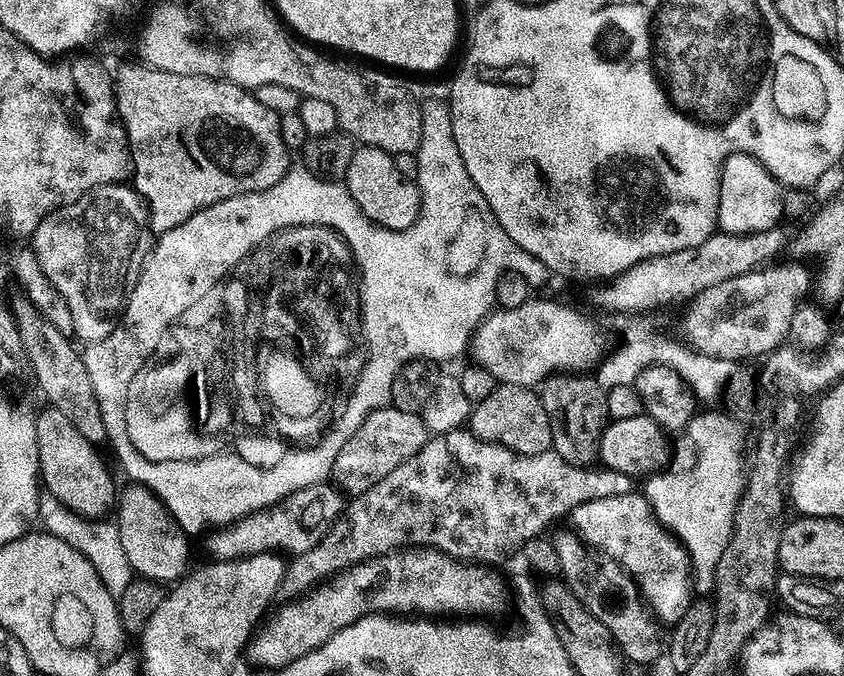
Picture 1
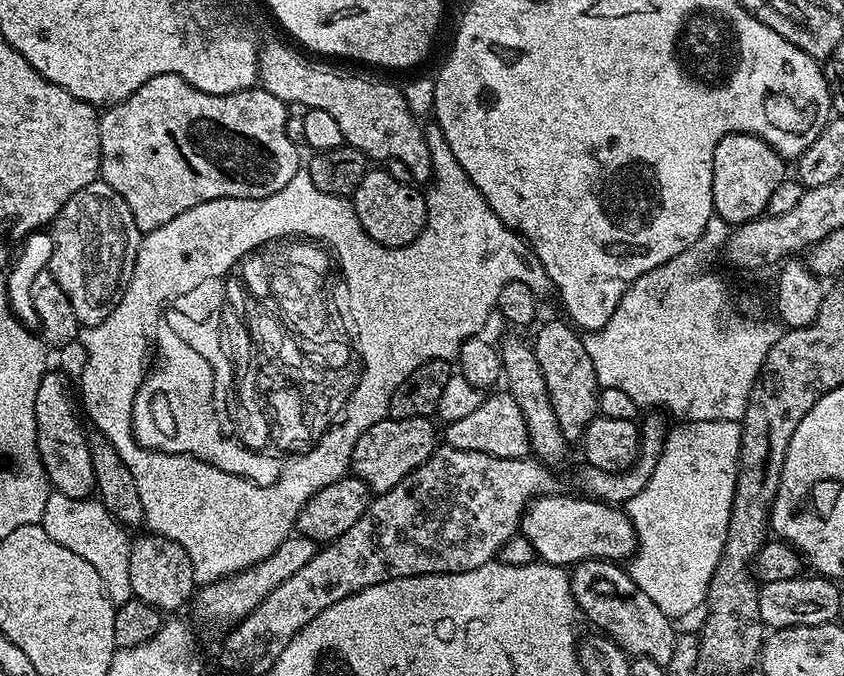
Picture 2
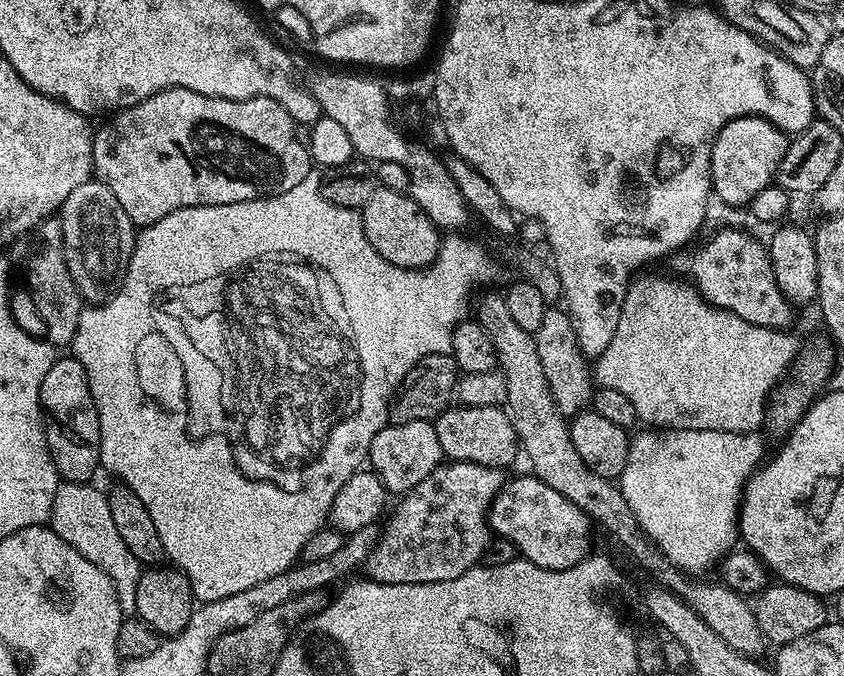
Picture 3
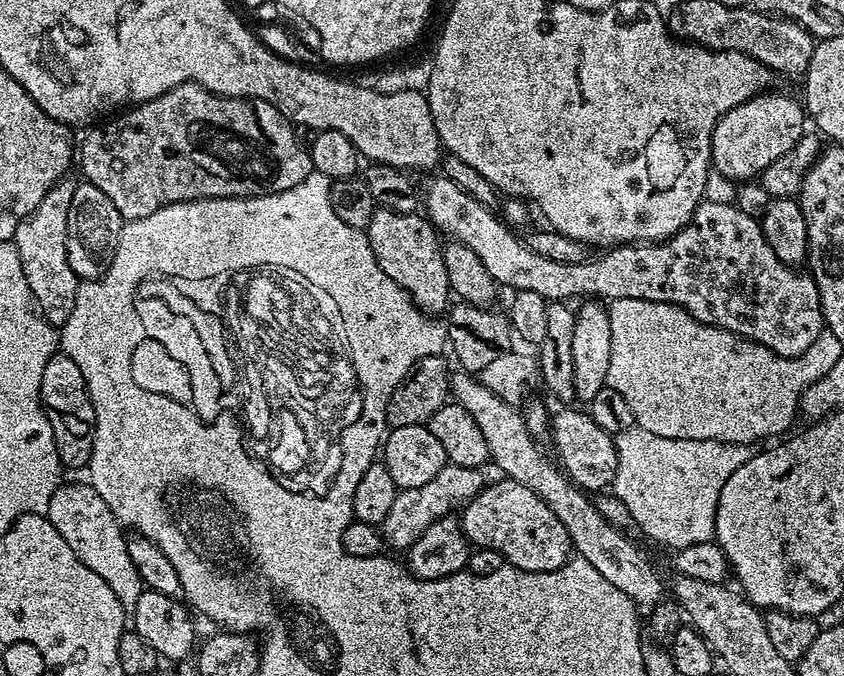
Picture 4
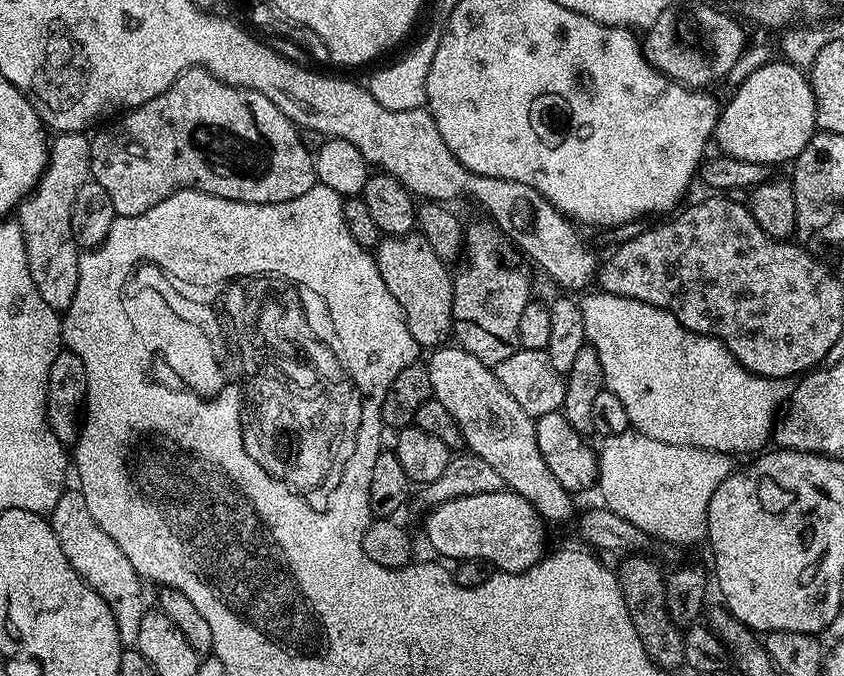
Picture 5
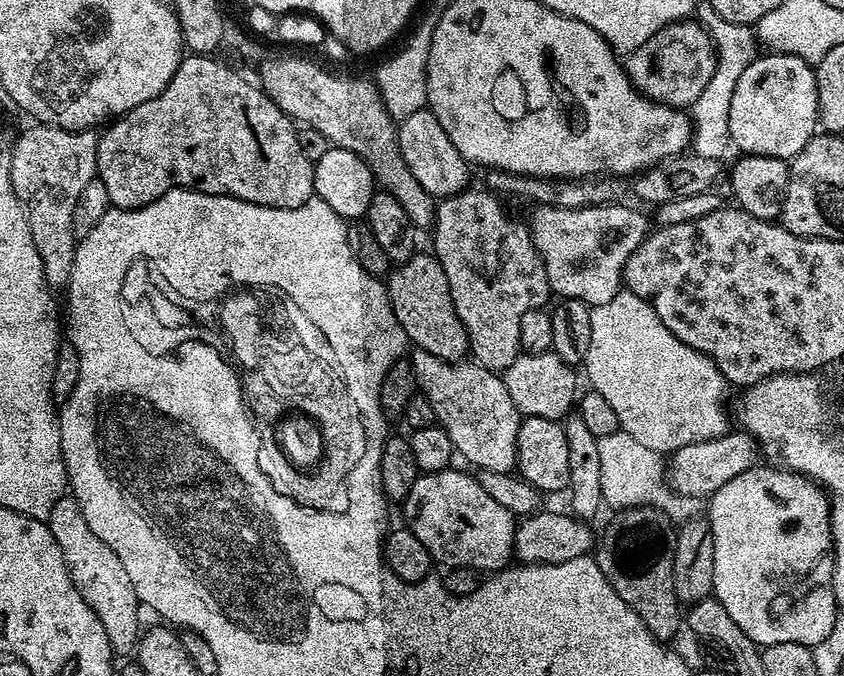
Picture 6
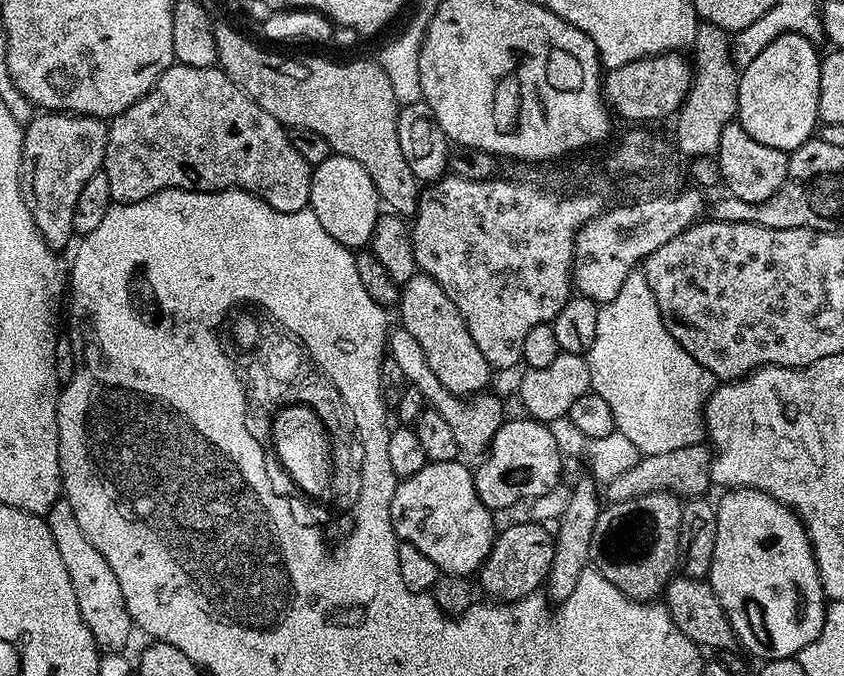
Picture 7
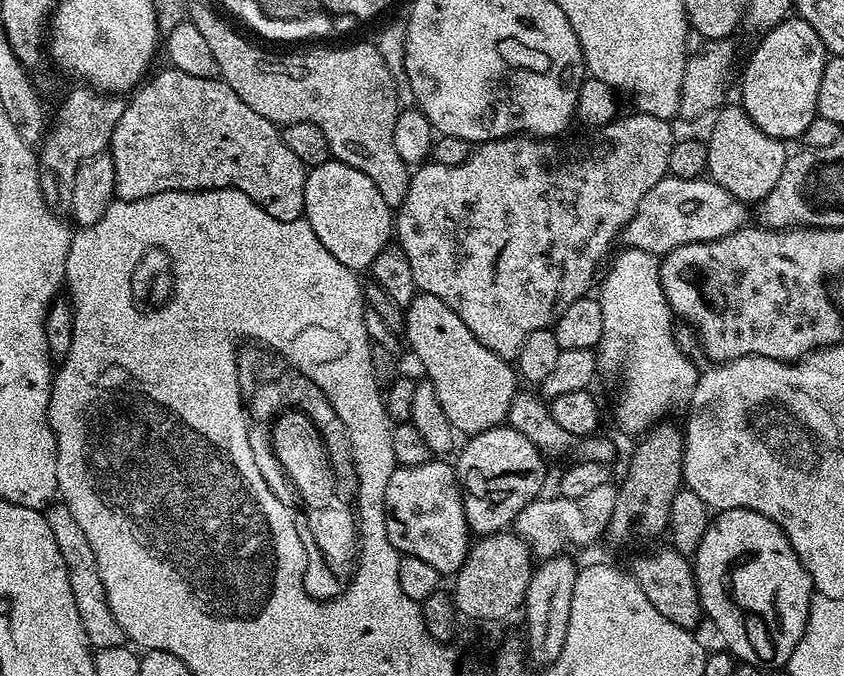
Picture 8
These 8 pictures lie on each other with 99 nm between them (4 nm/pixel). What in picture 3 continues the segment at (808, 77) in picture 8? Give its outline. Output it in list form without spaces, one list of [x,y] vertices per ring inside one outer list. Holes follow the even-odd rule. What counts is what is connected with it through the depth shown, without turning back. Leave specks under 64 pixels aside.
[[[739,116],[734,122],[726,122],[712,143],[710,174],[713,193],[724,202],[746,206],[760,190],[775,181],[789,139],[789,133],[760,116]]]

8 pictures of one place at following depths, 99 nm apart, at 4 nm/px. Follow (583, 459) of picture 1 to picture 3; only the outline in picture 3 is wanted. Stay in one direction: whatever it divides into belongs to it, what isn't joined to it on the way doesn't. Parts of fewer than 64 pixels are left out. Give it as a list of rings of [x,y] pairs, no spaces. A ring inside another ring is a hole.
[[[549,306],[546,314],[542,314],[542,323],[539,324],[534,335],[538,346],[538,358],[542,361],[542,371],[546,374],[546,382],[550,382],[554,402],[563,416],[571,418],[591,405],[594,372],[590,367],[589,357],[584,356],[578,346],[572,317],[563,307],[556,307],[560,306]]]

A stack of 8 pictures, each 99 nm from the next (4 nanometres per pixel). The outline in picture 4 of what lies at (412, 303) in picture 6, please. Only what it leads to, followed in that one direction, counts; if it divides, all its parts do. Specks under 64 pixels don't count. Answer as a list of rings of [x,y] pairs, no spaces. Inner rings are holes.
[[[377,207],[366,229],[368,245],[370,246],[370,250],[374,250],[374,258],[378,262],[378,266],[382,266],[384,273],[390,278],[394,278],[394,282],[398,282],[398,286],[404,288],[409,298],[419,306],[421,312],[436,314],[432,312],[441,311],[440,313],[443,313],[450,304],[450,299],[448,300],[450,289],[448,287],[448,279],[446,278],[442,240],[436,229],[432,227],[431,220],[425,218],[423,215],[420,215],[421,217],[418,215],[420,214],[417,214],[415,211],[400,213],[387,207]]]

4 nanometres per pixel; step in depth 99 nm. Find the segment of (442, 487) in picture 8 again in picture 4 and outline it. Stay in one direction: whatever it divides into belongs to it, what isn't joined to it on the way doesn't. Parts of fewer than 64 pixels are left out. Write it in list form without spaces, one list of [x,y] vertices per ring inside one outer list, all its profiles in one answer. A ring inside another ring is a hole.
[[[500,478],[497,484],[489,483],[470,503],[462,509],[462,527],[469,545],[476,548],[493,548],[503,554],[505,561],[511,567],[527,572],[553,572],[570,559],[574,549],[570,538],[566,534],[566,526],[558,522],[554,510],[530,490],[530,486],[522,486],[522,482],[514,482],[507,478]]]

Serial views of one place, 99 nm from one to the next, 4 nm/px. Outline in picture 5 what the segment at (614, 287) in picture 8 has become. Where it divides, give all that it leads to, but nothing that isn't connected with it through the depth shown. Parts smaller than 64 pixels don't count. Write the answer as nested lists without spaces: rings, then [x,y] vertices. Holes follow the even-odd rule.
[[[592,291],[578,300],[584,334],[602,364],[604,386],[618,394],[622,406],[626,406],[628,423],[635,431],[674,446],[694,446],[729,454],[756,454],[765,447],[763,444],[767,440],[769,443],[778,413],[792,394],[793,385],[787,379],[771,380],[769,376],[756,376],[746,371],[722,341],[691,332],[674,318],[674,314],[658,306],[622,298],[618,294]]]

